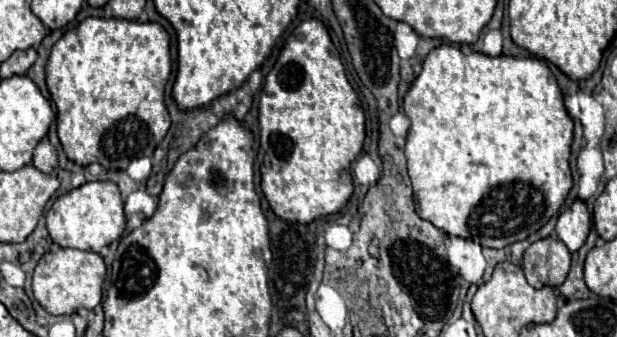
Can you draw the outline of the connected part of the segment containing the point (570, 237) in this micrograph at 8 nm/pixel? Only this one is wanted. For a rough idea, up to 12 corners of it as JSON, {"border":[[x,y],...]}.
{"border":[[576,200],[560,214],[556,236],[574,254],[590,232],[588,208]]}

